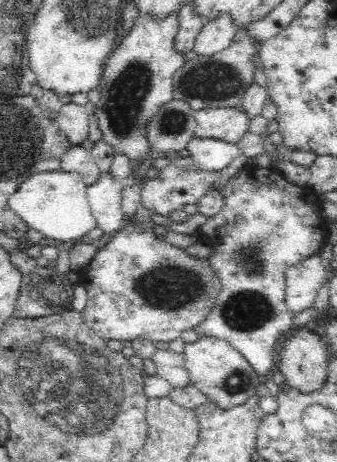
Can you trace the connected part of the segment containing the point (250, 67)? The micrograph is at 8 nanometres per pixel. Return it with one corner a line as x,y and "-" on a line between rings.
240,28
230,42
228,48
215,52
212,56
197,55
194,60
188,60
172,78
174,92
172,99
182,101
196,113
206,108
235,108
242,103
246,88
255,80
257,63
257,46

